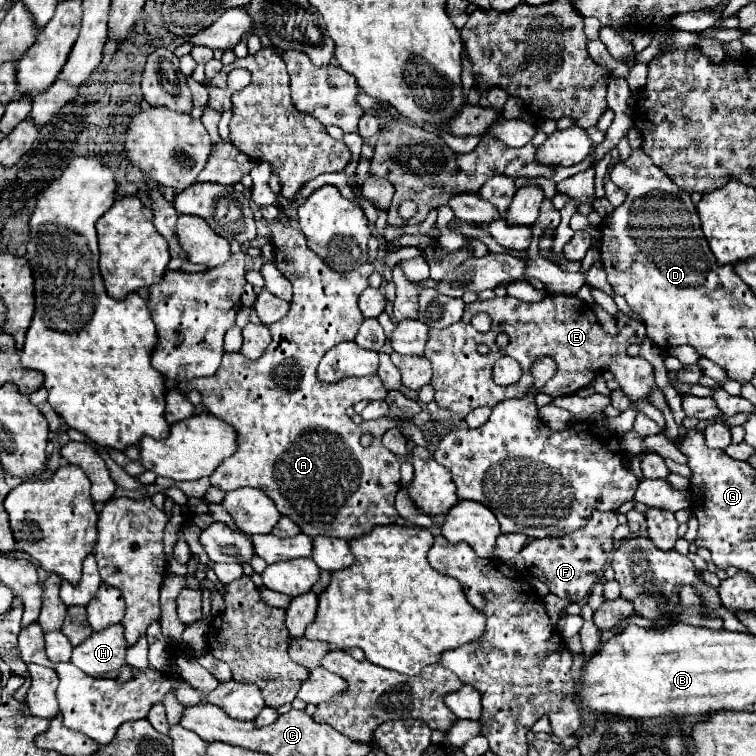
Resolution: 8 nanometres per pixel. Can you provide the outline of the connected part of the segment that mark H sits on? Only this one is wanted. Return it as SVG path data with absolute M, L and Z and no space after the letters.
M121 624L93 632L85 642L73 648L71 664L93 678L115 678L125 664L125 636Z

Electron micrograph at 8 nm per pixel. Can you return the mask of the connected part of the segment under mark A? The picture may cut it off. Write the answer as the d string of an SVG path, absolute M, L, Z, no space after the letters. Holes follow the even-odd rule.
M281 222L269 224L271 242L275 248L275 264L279 272L293 284L293 300L287 316L271 326L271 344L265 348L259 360L247 360L239 352L225 352L221 368L209 378L197 378L189 382L179 382L177 388L183 394L197 390L201 394L201 404L207 412L227 422L237 432L237 452L223 460L219 468L215 468L213 476L209 476L211 484L221 488L223 492L253 486L267 492L267 496L275 502L277 510L289 516L295 524L299 524L301 532L307 536L333 536L351 540L373 526L395 524L399 514L395 510L395 494L399 492L401 476L399 476L399 458L393 456L383 444L381 436L397 426L398 418L392 411L377 420L363 421L355 424L347 414L361 400L385 400L387 390L379 376L363 376L363 378L345 378L335 384L323 384L317 380L315 370L321 362L323 354L341 342L355 340L355 334L363 322L359 310L359 296L367 288L367 278L373 272L371 262L355 268L353 272L339 274L331 270L309 246L305 244L305 236L301 230L285 228ZM371 434L373 442L369 446L361 446L361 436Z

